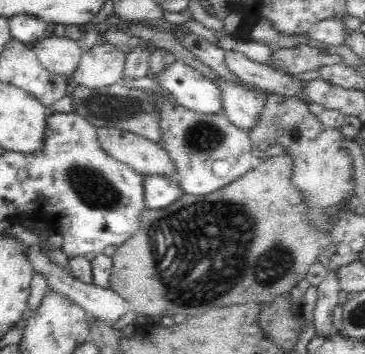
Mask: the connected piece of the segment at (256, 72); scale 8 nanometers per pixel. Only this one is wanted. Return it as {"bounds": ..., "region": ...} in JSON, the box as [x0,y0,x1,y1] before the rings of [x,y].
{"bounds":[224,50,304,97],"region":[[[225,50],[224,64],[248,89],[260,90],[265,94],[274,92],[284,96],[304,97],[302,81],[290,77],[284,71],[258,63],[243,52]]]}

